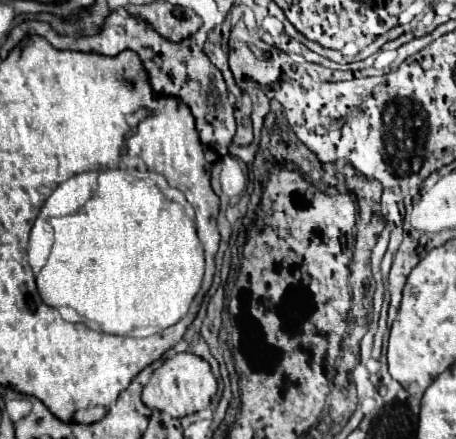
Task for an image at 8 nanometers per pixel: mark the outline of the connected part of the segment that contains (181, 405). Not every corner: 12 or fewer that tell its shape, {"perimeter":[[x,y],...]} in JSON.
{"perimeter":[[174,354],[154,370],[142,402],[174,418],[204,410],[210,364]]}

